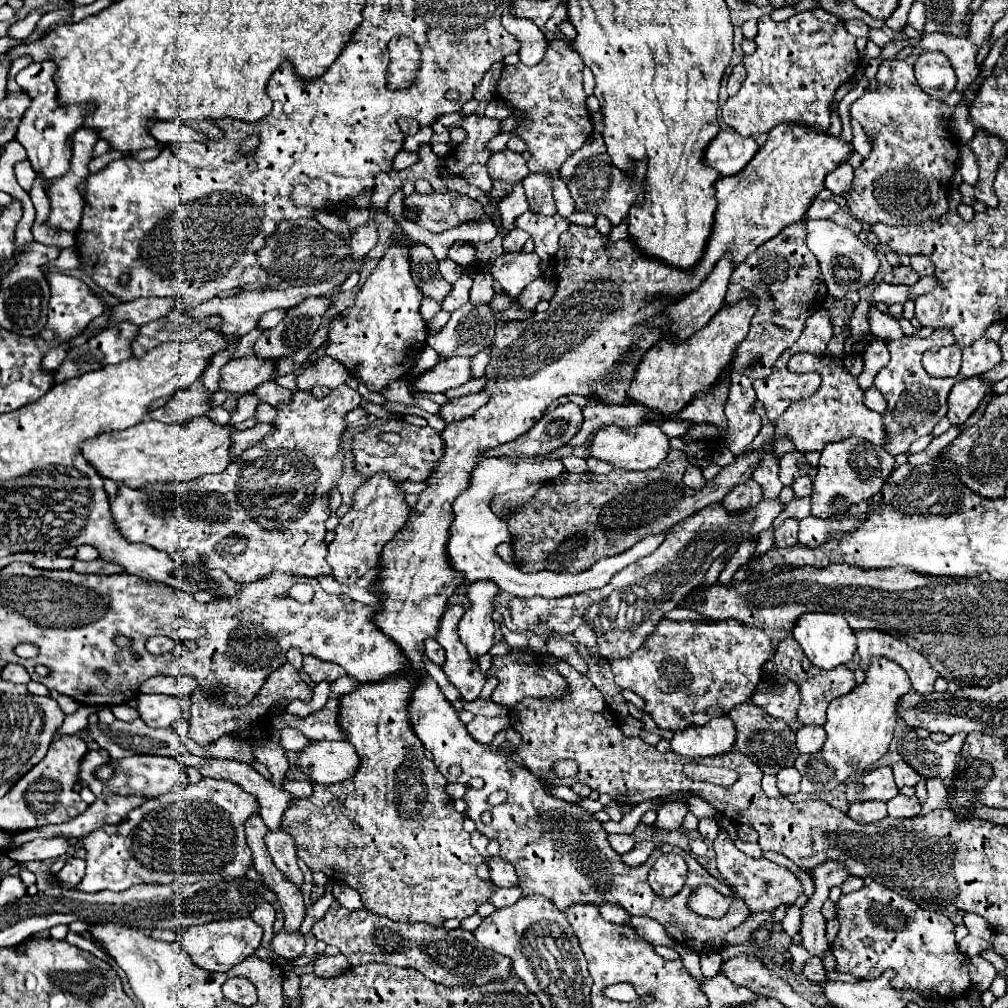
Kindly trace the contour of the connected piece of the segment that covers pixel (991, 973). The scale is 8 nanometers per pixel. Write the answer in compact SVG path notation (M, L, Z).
M980 955L970 959L972 986L979 989L980 992L988 990L994 977L996 977L996 969L986 959L982 959Z

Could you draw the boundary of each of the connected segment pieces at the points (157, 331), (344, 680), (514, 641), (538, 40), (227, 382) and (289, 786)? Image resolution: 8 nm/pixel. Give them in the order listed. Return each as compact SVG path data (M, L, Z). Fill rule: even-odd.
M174 309L168 317L152 321L140 327L136 341L132 343L134 357L142 357L148 349L154 349L166 341L188 341L206 329L220 331L220 317L208 317L204 321L194 321L184 315L184 311Z
M348 675L340 677L336 683L330 685L332 695L336 695L336 697L340 697L340 695L344 695L344 693L350 693L354 687L356 687L356 681L354 681L352 677L348 677Z
M500 623L500 627L506 643L512 649L528 648L528 639L525 634L520 633L520 635L513 635L513 633L506 627L504 623Z
M504 11L502 25L520 41L518 57L526 65L536 65L544 57L544 51L548 47L546 35L530 21L530 19L518 19L512 13Z
M256 355L230 359L220 371L220 389L244 395L272 377L272 359L260 359Z
M284 781L284 789L292 793L296 799L306 799L312 795L312 783L310 781Z

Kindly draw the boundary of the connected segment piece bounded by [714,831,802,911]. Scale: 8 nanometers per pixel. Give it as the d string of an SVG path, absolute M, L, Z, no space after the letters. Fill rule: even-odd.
M718 833L714 841L714 851L716 851L716 861L718 861L718 871L728 879L732 891L736 897L740 897L750 911L774 911L780 903L792 905L796 897L800 895L800 881L792 871L786 867L780 867L768 859L752 859L738 851L738 847L730 841L726 833Z

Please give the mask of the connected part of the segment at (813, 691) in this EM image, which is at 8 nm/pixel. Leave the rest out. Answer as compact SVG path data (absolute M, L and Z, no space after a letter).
M788 635L784 641L778 643L776 655L768 663L764 663L764 673L786 675L790 681L794 681L800 687L802 703L798 707L798 721L802 725L824 725L826 723L826 707L830 705L830 701L840 697L840 695L850 693L856 687L854 673L846 665L834 667L832 671L824 671L824 669L808 663L808 657L804 655L802 647L796 643L796 639L792 635Z

